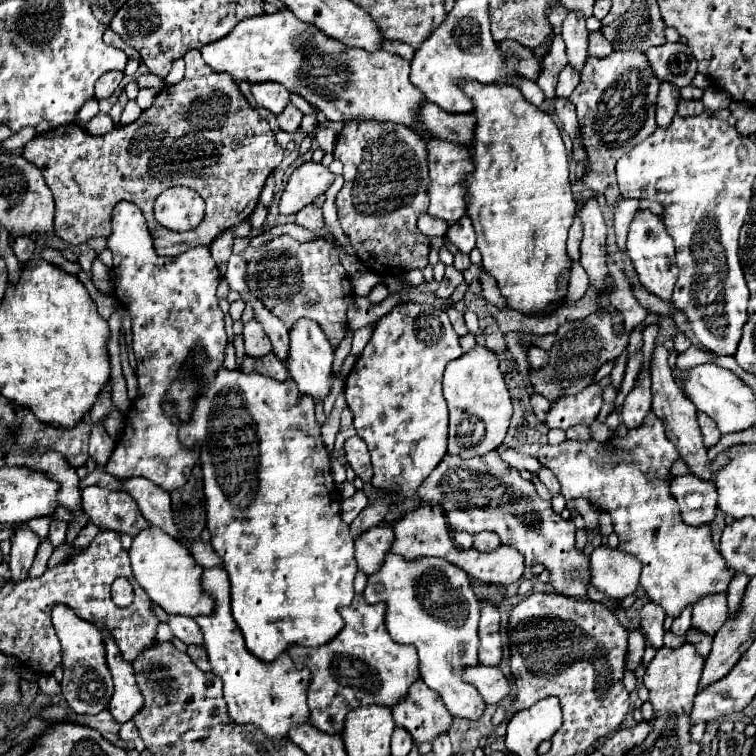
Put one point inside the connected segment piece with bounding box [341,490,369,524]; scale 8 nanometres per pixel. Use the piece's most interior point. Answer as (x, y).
(352, 506)

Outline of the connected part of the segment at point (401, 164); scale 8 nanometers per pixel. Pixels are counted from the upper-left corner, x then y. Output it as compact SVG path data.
M349 120L337 136L333 154L343 162L345 184L335 206L343 232L349 236L357 258L371 272L397 276L429 264L429 238L419 232L417 218L427 212L429 170L427 140L409 126L379 120Z

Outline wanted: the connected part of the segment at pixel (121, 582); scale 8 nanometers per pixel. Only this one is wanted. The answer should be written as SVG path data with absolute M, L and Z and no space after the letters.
M117 578L111 586L111 594L113 594L113 602L117 606L127 606L133 602L133 588L127 578Z

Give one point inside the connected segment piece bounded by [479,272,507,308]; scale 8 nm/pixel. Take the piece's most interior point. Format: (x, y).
(490, 291)

